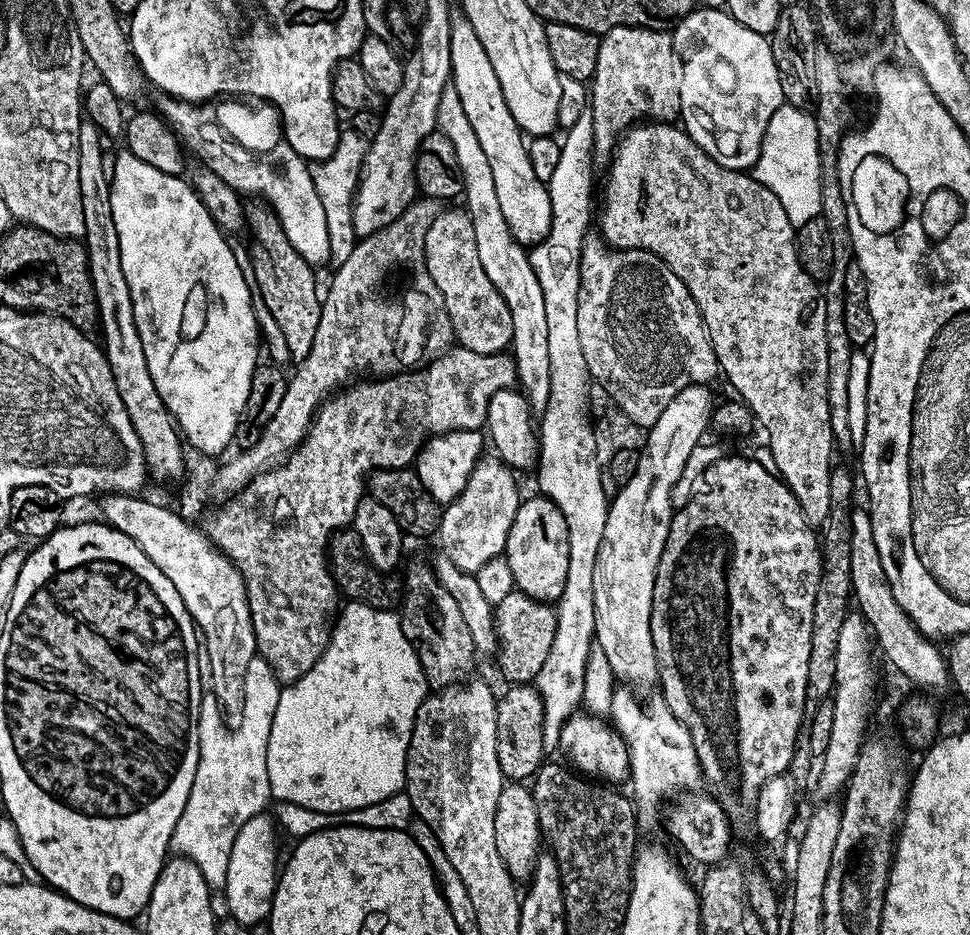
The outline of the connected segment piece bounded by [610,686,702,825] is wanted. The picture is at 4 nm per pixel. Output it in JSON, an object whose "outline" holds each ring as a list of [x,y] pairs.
{"outline":[[[620,686],[612,696],[610,720],[628,747],[631,795],[634,797],[639,823],[644,825],[654,823],[656,818],[658,820],[662,808],[660,799],[663,796],[671,797],[685,790],[699,789],[702,773],[690,730],[686,730],[686,726],[674,718],[672,711],[663,702],[656,702],[644,709],[636,701],[635,695],[637,693],[631,687]]]}

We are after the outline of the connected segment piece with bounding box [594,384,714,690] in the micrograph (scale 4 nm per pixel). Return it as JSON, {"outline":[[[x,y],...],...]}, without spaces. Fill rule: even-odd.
{"outline":[[[691,384],[682,394],[670,400],[670,406],[658,414],[658,422],[647,429],[648,441],[644,449],[639,449],[638,470],[630,482],[619,485],[618,491],[611,497],[606,518],[606,530],[602,534],[602,546],[598,546],[598,558],[594,562],[594,626],[596,627],[595,647],[604,655],[608,668],[625,685],[633,689],[648,688],[660,679],[660,667],[654,650],[654,638],[650,634],[650,618],[654,602],[654,582],[662,550],[670,530],[674,507],[671,491],[679,482],[683,467],[693,459],[698,445],[705,439],[704,431],[710,428],[714,400],[703,384]]]}

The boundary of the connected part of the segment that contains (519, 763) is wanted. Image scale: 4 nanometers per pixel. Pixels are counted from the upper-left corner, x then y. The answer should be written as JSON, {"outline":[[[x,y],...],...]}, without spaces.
{"outline":[[[514,684],[505,687],[505,692],[499,693],[498,699],[496,701],[496,737],[498,738],[498,766],[502,770],[505,781],[508,782],[528,782],[535,777],[537,770],[540,765],[545,763],[546,753],[544,751],[544,703],[542,698],[538,694],[538,690],[532,684]]]}

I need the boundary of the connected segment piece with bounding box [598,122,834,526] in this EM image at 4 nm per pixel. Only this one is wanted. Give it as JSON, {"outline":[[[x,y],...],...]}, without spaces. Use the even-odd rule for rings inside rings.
{"outline":[[[648,122],[643,126],[633,126],[628,129],[620,138],[619,144],[616,145],[616,151],[611,157],[608,168],[608,181],[604,184],[604,209],[599,209],[598,212],[598,231],[604,237],[606,243],[610,248],[641,248],[644,252],[653,252],[658,258],[662,258],[662,262],[666,262],[666,266],[670,266],[670,270],[674,270],[674,274],[678,274],[678,278],[682,278],[682,282],[690,290],[690,294],[694,298],[694,302],[698,306],[698,310],[704,319],[706,330],[710,334],[710,342],[714,346],[714,354],[716,355],[716,362],[722,376],[732,383],[732,388],[737,397],[748,405],[749,410],[758,421],[759,427],[764,427],[764,432],[768,435],[768,448],[772,451],[771,463],[774,465],[775,471],[778,473],[784,485],[787,486],[794,494],[794,498],[798,502],[798,506],[802,510],[802,514],[808,520],[809,524],[813,526],[823,525],[830,514],[830,474],[834,467],[832,461],[832,452],[834,453],[834,443],[832,439],[832,432],[830,426],[830,406],[827,404],[827,338],[826,338],[826,302],[825,293],[822,291],[821,285],[817,281],[810,278],[810,274],[806,274],[804,267],[800,265],[800,259],[796,253],[796,233],[793,229],[790,218],[786,218],[786,210],[782,210],[782,202],[778,202],[778,198],[774,198],[774,194],[770,194],[770,190],[766,190],[766,186],[762,186],[762,182],[758,182],[747,171],[735,172],[733,168],[724,168],[721,164],[711,156],[707,156],[704,150],[699,148],[692,139],[688,137],[687,132],[683,127],[677,126],[672,122]]]}

